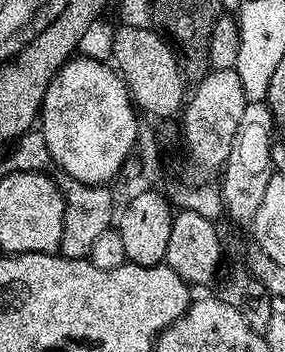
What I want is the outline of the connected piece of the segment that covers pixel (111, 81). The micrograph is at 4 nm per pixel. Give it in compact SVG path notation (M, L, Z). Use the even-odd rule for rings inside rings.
M103 22L89 25L78 48L88 57L72 58L59 68L58 74L47 86L40 107L39 130L45 137L50 160L64 174L69 172L69 165L65 161L75 163L75 157L109 157L105 151L109 151L107 147L111 147L111 143L129 143L131 150L137 145L139 115L127 84L112 66L107 67L95 60L111 59L116 28ZM95 147L103 147L103 155L101 149L97 153Z

